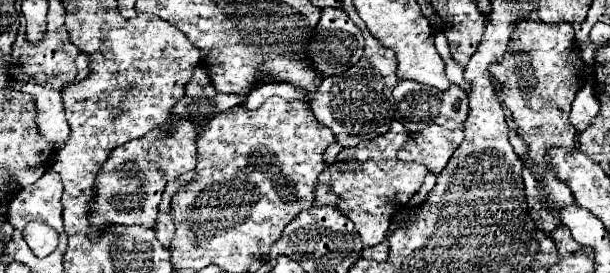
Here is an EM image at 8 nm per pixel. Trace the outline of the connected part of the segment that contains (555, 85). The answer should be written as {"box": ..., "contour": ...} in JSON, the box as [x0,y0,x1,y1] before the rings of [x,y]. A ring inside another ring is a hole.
{"box":[491,21,585,233],"contour":[[[519,21],[513,41],[509,43],[509,51],[505,53],[501,63],[491,65],[491,75],[499,83],[499,97],[503,105],[511,111],[513,121],[519,125],[517,133],[527,143],[527,159],[535,163],[533,169],[527,167],[527,159],[523,161],[523,193],[527,195],[527,203],[531,203],[531,215],[535,217],[537,227],[543,233],[555,231],[561,227],[559,211],[553,205],[567,207],[567,203],[575,203],[571,189],[559,181],[551,161],[547,161],[547,151],[553,147],[565,147],[567,151],[575,151],[577,131],[569,123],[569,111],[573,97],[585,85],[583,79],[583,61],[579,57],[579,45],[575,43],[575,33],[569,23],[547,25],[533,21]],[[543,195],[547,195],[549,203],[543,203]]]}

